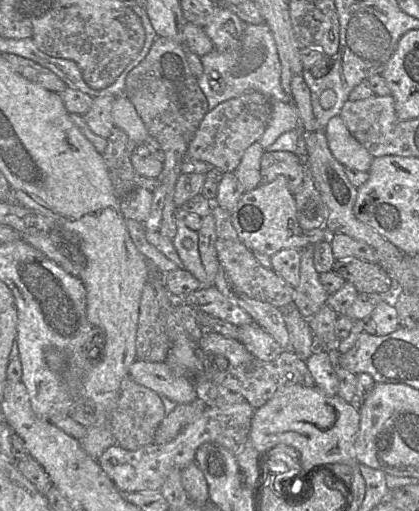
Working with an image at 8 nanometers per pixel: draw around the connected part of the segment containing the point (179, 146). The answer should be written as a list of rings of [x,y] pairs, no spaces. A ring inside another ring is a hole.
[[[157,37],[146,58],[128,74],[124,92],[133,103],[149,134],[158,140],[165,152],[159,180],[166,185],[167,195],[159,232],[171,240],[177,234],[180,212],[174,203],[175,186],[182,174],[182,164],[189,141],[210,111],[208,100],[190,69],[186,50],[186,44],[183,46],[172,39]]]

